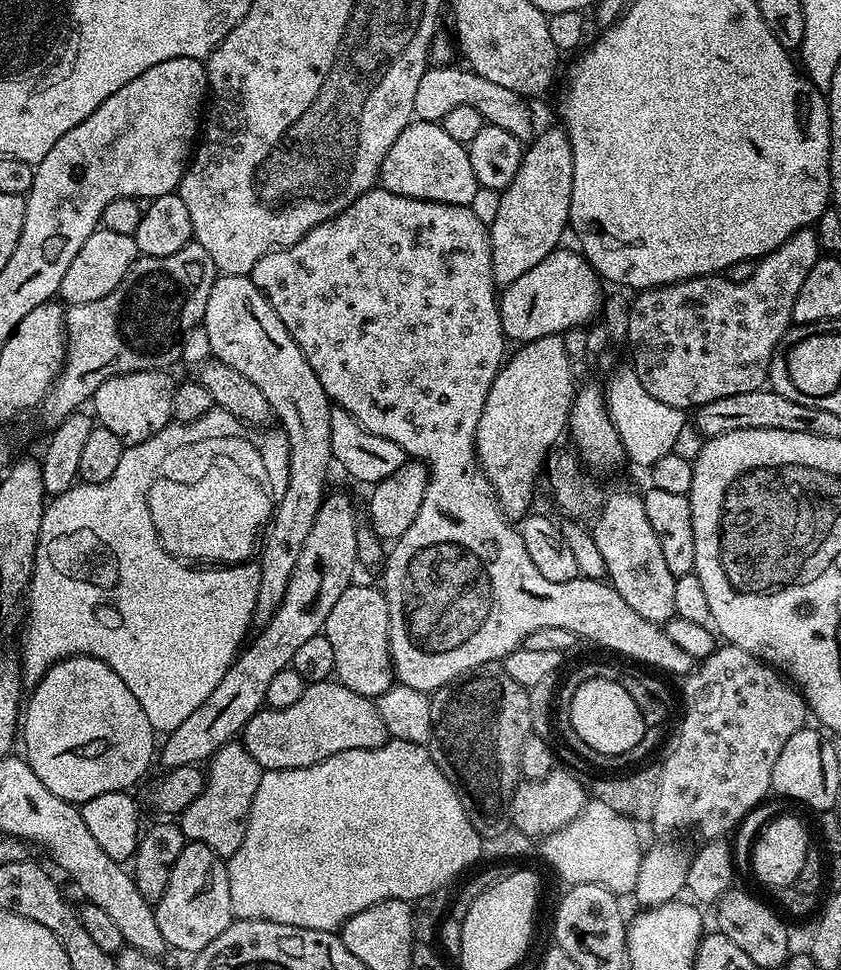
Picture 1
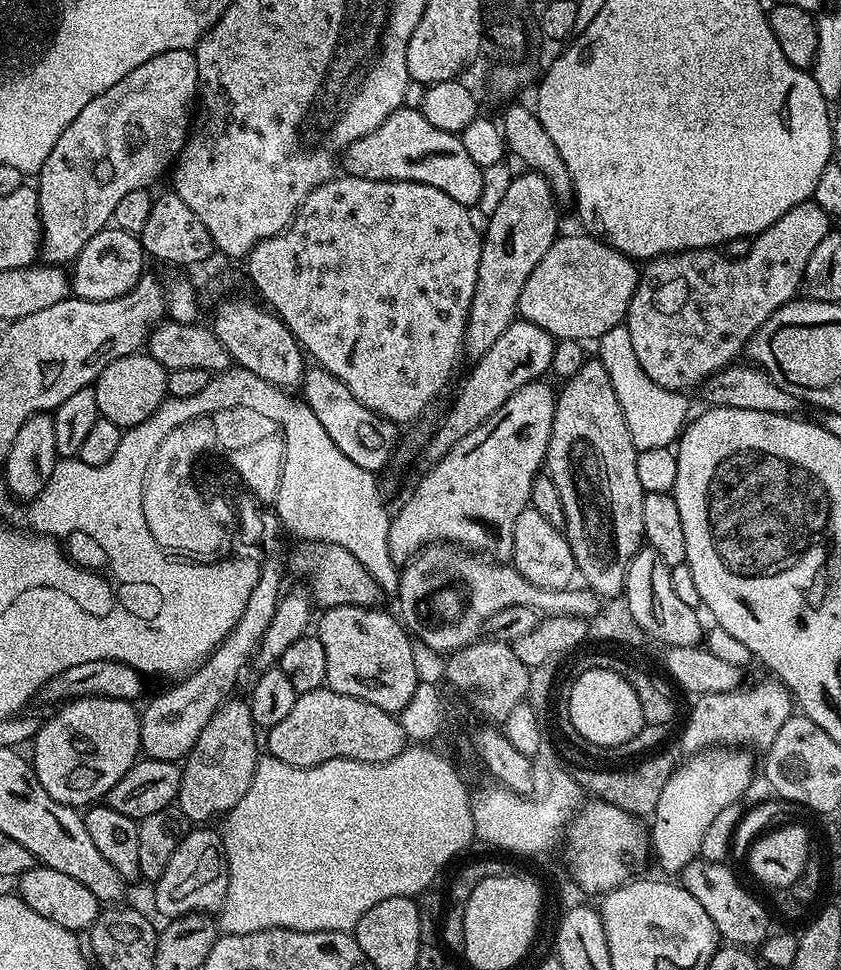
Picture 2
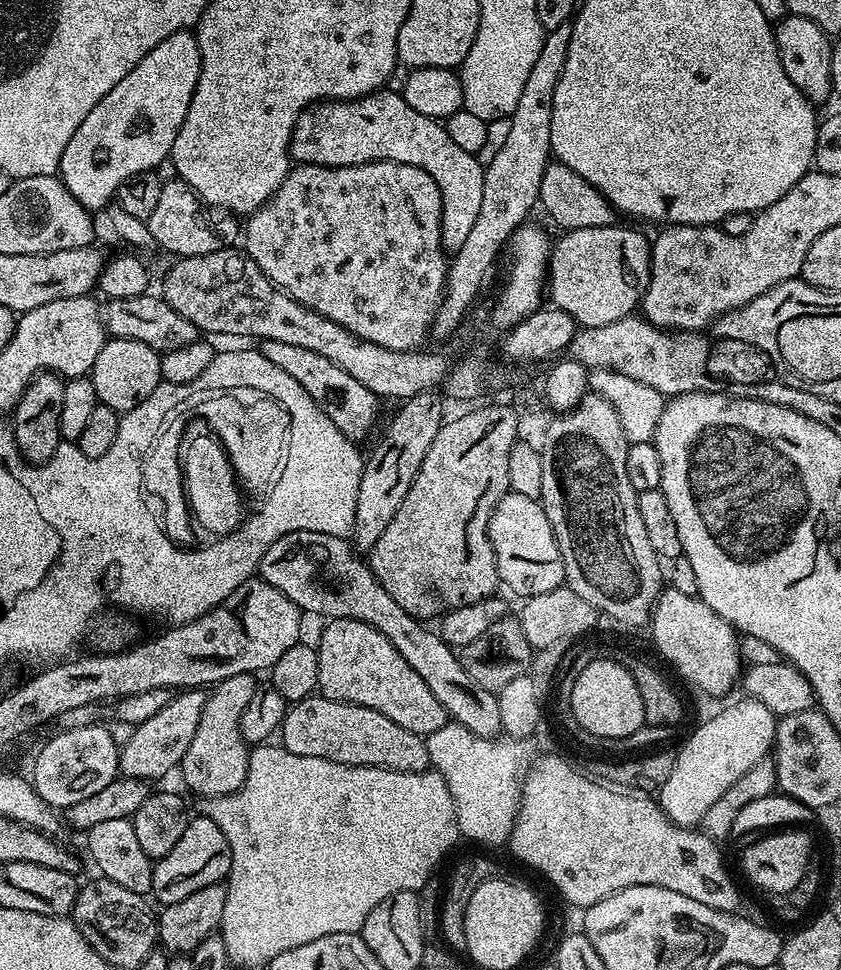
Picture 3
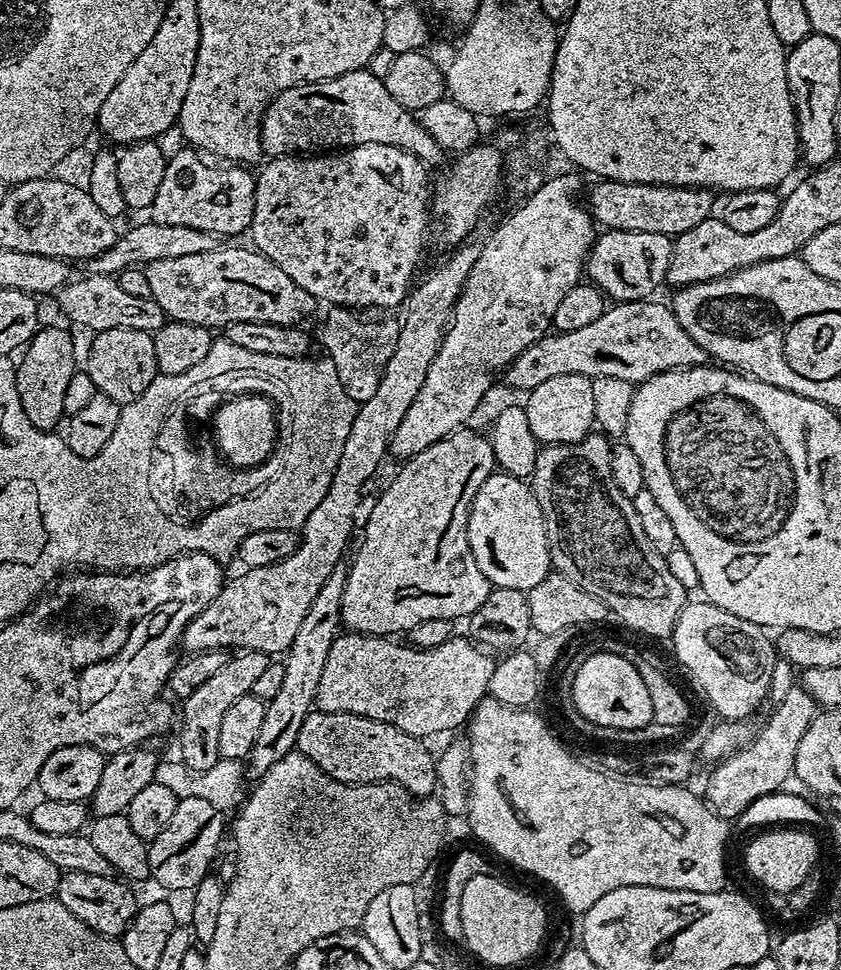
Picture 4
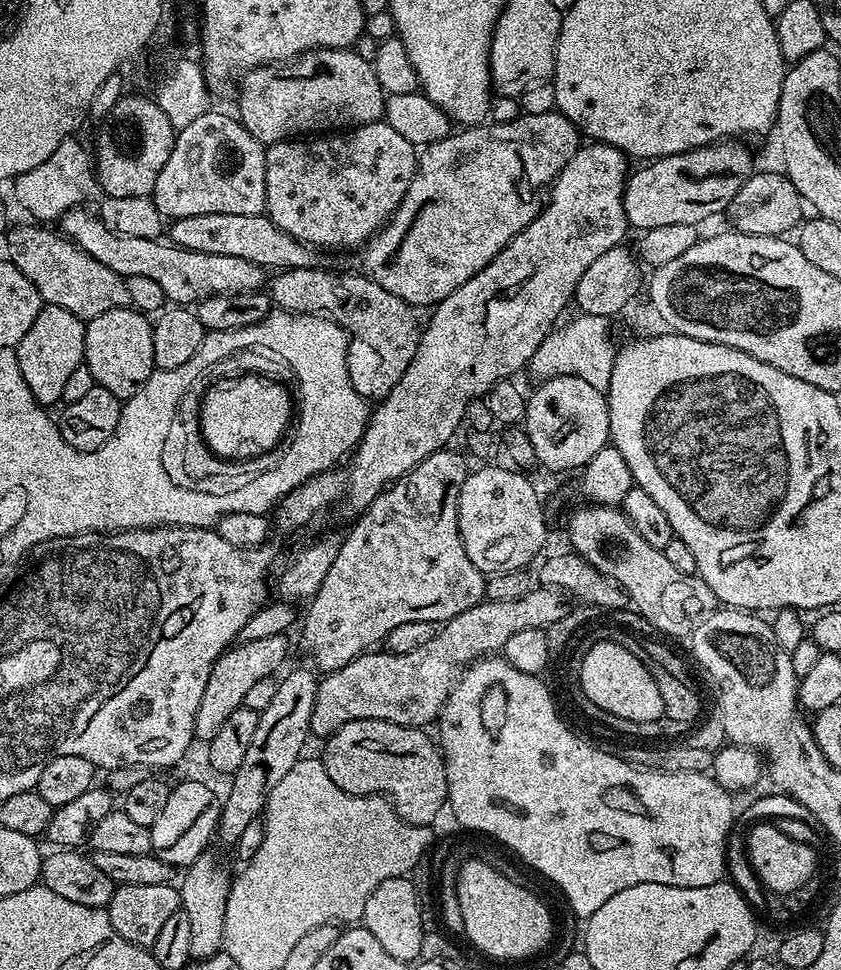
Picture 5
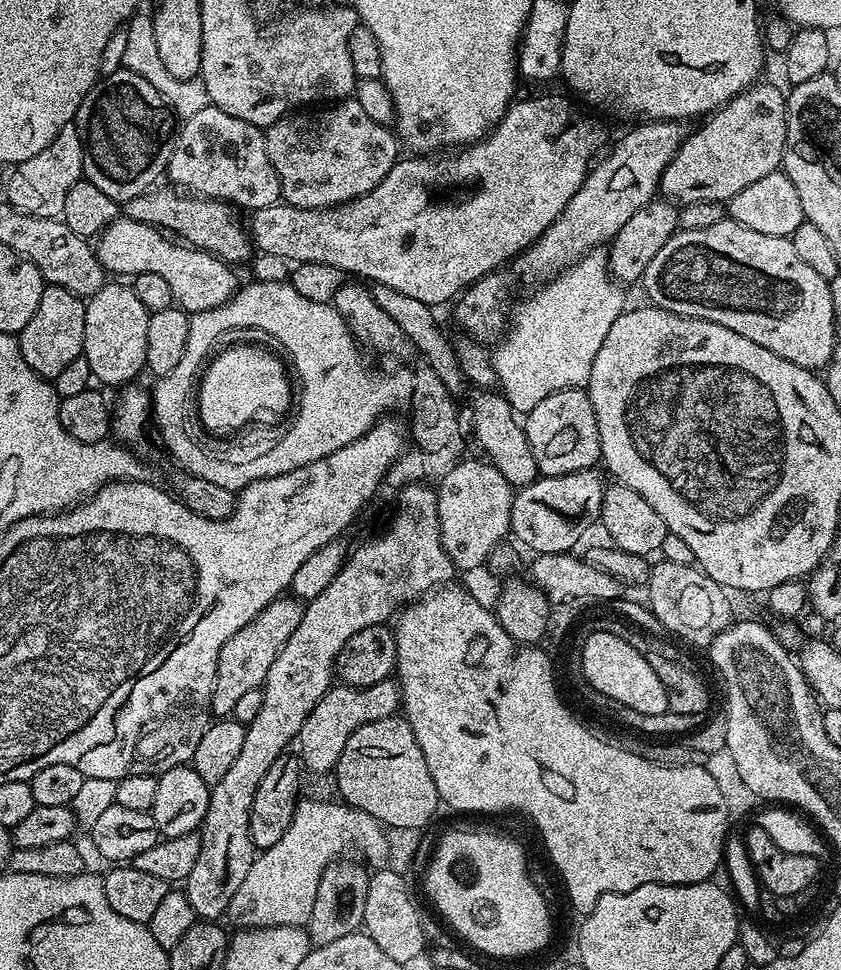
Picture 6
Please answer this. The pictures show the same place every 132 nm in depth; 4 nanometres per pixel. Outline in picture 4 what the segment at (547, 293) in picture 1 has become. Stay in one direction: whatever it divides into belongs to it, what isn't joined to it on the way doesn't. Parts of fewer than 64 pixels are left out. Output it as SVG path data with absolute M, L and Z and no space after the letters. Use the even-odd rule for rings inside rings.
M604 230L586 261L586 276L612 302L642 300L668 278L673 237L666 234L642 234L642 230Z

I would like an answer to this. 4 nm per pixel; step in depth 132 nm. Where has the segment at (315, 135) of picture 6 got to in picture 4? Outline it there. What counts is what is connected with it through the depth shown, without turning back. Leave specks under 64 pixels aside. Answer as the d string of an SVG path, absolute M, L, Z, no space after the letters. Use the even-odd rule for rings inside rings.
M363 144L362 146L354 146L353 148L345 148L343 150L333 151L331 154L293 154L290 156L273 156L267 161L261 172L256 176L256 193L254 194L254 210L252 221L250 223L250 233L252 232L251 247L257 252L261 252L266 258L270 258L270 262L274 262L274 266L279 266L285 274L290 274L290 278L294 278L294 282L298 282L298 286L302 286L302 290L306 290L306 294L310 294L318 302L325 300L325 305L344 305L347 308L355 310L364 310L362 308L396 308L399 309L405 303L406 297L413 287L414 279L412 275L416 272L416 267L420 264L420 251L424 248L424 231L428 228L428 216L430 220L430 184L428 188L428 172L426 165L419 160L414 154L410 154L406 150L402 150L398 146L386 146L385 144Z

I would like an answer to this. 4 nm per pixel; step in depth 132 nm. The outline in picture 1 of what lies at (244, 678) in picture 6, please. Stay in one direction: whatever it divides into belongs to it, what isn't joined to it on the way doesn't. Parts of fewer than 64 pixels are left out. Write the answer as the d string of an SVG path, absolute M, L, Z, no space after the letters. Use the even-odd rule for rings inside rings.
M243 743L224 744L207 761L204 789L184 812L179 813L178 823L185 841L205 844L214 854L229 858L243 845L247 818L250 814L254 794L258 793L259 780L265 769L254 762Z

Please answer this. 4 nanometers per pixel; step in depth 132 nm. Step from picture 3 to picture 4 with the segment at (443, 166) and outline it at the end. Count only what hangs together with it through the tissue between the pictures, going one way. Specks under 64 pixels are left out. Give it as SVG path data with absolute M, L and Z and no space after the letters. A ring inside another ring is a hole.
M362 68L334 78L281 87L264 109L258 127L260 147L268 158L320 154L325 150L343 150L363 144L385 144L414 154L426 166L443 165L446 160L444 149L430 138L430 134L426 134L419 119L394 102L383 79L377 73L375 76L372 70Z

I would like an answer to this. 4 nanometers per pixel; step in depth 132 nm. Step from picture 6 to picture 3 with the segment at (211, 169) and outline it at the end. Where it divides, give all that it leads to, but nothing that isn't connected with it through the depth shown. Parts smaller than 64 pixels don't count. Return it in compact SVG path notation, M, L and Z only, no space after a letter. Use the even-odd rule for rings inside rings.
M171 179L161 183L162 195L158 198L158 206L154 206L154 214L150 214L146 222L150 234L154 234L157 249L165 248L173 252L173 257L183 258L214 254L223 248L233 247L242 232L241 221L233 213L208 207L183 180Z

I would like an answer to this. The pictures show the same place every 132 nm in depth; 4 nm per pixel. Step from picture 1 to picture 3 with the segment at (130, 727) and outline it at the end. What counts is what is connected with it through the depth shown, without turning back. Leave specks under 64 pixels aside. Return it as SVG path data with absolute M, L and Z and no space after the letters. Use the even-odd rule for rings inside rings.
M103 723L87 724L77 728L65 728L57 731L40 748L36 761L32 764L30 779L36 792L57 810L74 806L82 798L90 798L102 786L110 786L120 772L121 745L116 744L112 732L104 728Z

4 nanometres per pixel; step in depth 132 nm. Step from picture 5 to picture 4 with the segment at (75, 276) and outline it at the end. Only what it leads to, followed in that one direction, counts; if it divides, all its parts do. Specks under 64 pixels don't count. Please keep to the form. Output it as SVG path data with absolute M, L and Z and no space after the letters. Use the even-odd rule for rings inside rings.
M111 275L92 276L89 280L81 282L77 288L64 286L55 293L54 299L60 303L60 308L76 324L89 328L89 333L95 334L102 330L114 330L125 328L126 330L142 330L155 333L166 323L166 317L162 306L151 296L137 298L136 295L122 290L118 282Z

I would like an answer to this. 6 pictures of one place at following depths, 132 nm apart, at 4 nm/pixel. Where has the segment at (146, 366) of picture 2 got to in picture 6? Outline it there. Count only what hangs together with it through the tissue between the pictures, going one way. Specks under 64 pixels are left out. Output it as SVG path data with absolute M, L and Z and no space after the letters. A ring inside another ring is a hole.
M105 282L93 296L87 297L86 338L84 357L97 381L115 386L127 386L146 368L146 326L150 313L134 295L131 283Z

